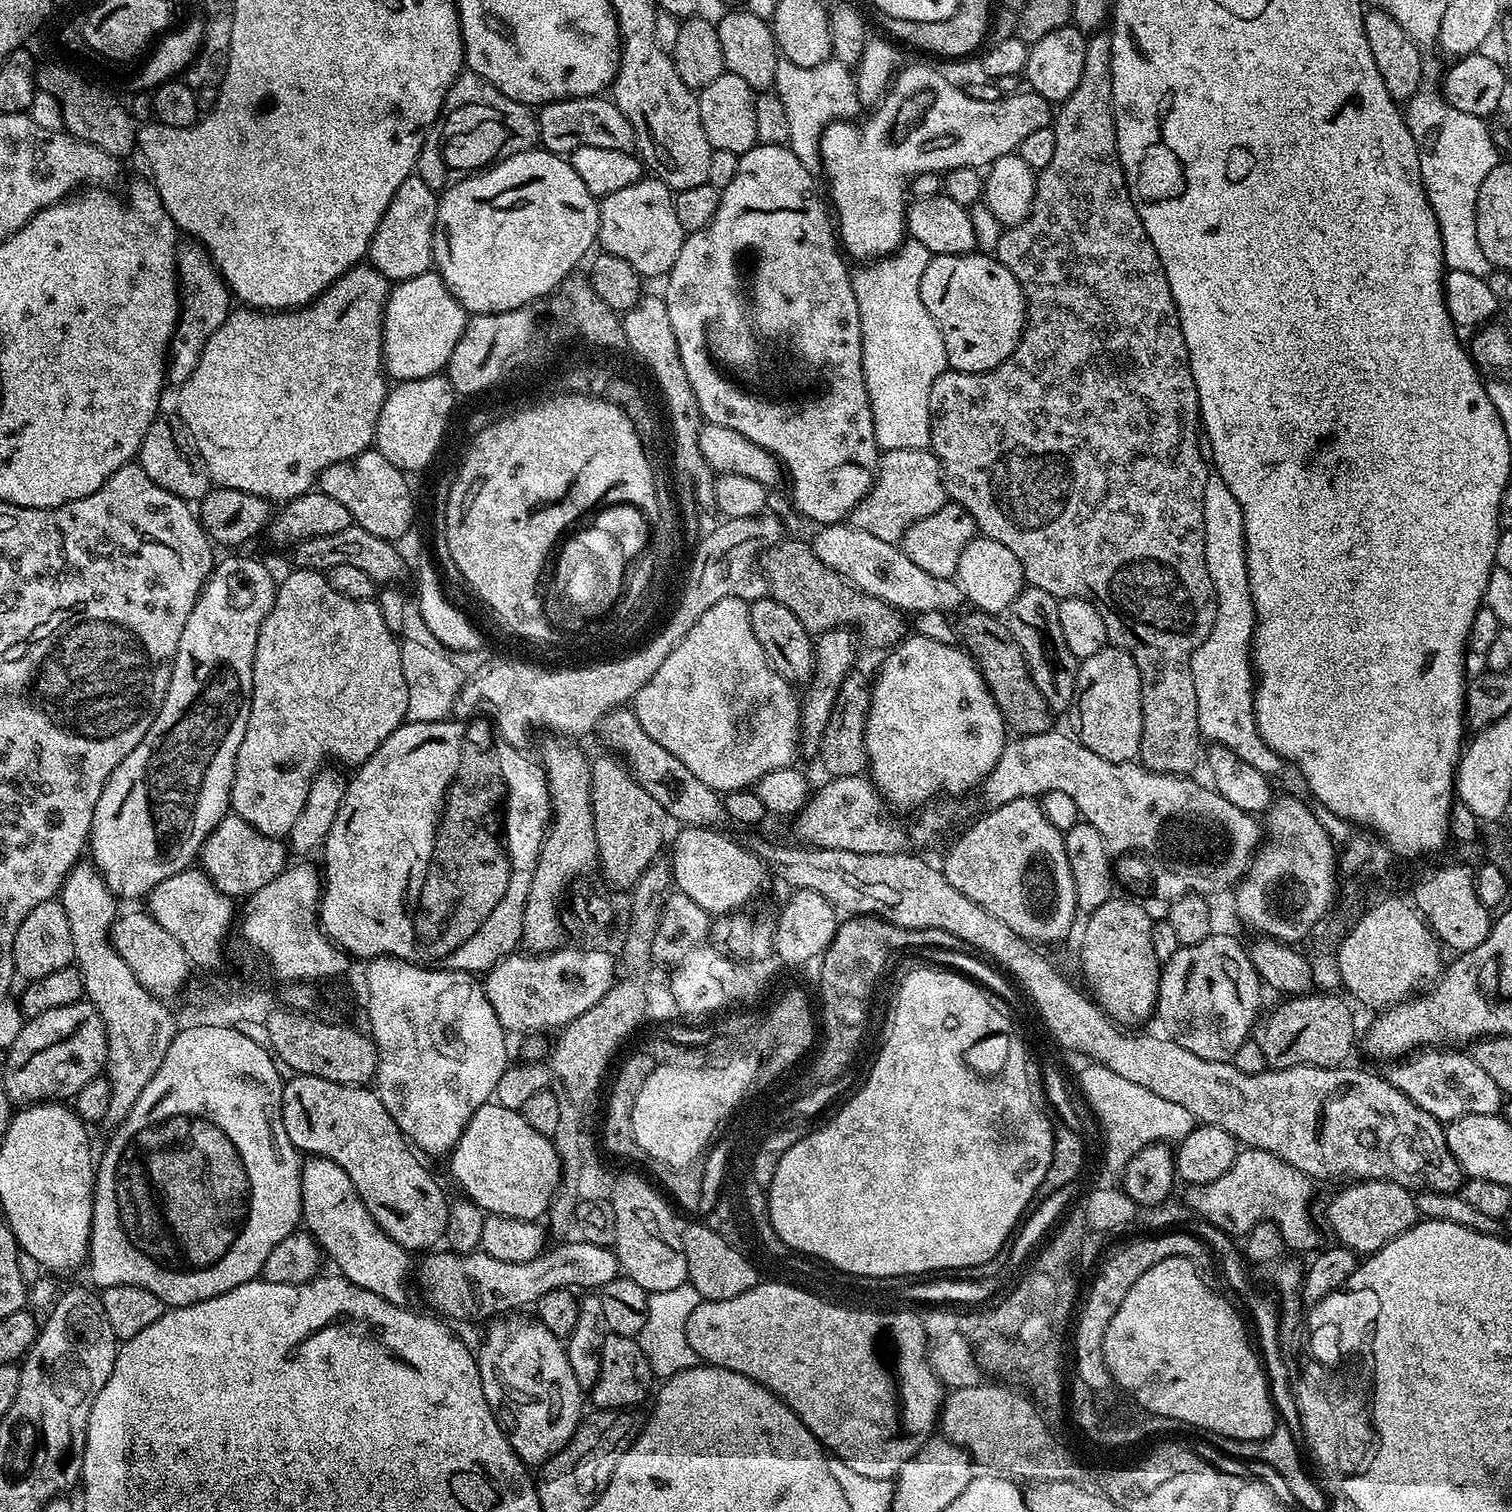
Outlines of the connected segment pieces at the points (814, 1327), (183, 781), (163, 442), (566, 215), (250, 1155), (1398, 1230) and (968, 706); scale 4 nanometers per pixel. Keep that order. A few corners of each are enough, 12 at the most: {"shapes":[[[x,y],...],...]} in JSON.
{"shapes":[[[760,1284],[701,1299],[697,1361],[892,1480],[946,1395],[925,1321]],[[228,554],[90,860],[113,896],[193,867],[229,815],[277,577]],[[157,415],[138,462],[162,490],[199,502],[213,487],[186,422]],[[563,155],[438,196],[435,271],[464,311],[535,305],[598,244]],[[181,1027],[96,1164],[91,1283],[165,1306],[302,1217],[273,1053]],[[1358,1180],[1324,1216],[1343,1247],[1371,1254],[1418,1222],[1416,1197]],[[912,634],[871,685],[893,809],[962,796],[1006,725],[963,647]]]}

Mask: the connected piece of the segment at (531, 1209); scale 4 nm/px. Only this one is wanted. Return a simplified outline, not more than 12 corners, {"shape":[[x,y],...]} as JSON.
{"shape":[[517,1109],[472,1115],[447,1160],[483,1213],[539,1221],[555,1143]]}

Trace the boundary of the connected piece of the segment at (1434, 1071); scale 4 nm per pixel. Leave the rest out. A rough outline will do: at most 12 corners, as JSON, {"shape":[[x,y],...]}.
{"shape":[[1467,1051],[1389,1063],[1414,1106],[1451,1122],[1493,1115],[1494,1081]]}

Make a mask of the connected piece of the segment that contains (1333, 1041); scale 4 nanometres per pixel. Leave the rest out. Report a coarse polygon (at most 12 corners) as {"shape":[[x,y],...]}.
{"shape":[[1343,995],[1285,999],[1259,1042],[1268,1068],[1338,1068],[1358,1040]]}

